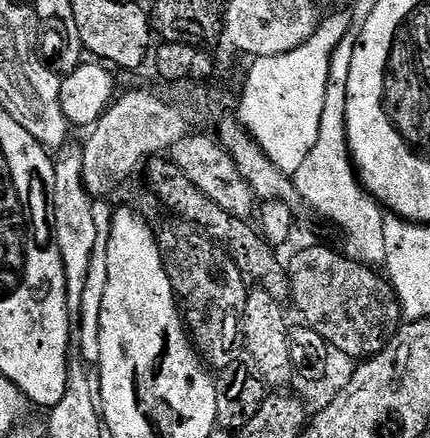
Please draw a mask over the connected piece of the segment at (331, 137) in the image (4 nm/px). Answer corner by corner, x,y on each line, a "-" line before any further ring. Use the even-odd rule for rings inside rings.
346,36
332,52
326,107
322,107
322,127
318,127
318,143
314,143
314,151
310,151
310,155
306,155
306,160
302,162
302,167
298,167
294,180
297,198
301,202
305,201
314,212
321,213
326,220
333,221
344,232
344,241
348,244
347,256
362,261
369,267
380,267
386,259
386,213
380,202
374,200
361,185
352,160
352,150
348,147
346,99
350,63
354,59
355,50
356,41
351,36

